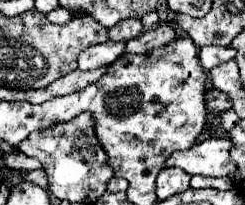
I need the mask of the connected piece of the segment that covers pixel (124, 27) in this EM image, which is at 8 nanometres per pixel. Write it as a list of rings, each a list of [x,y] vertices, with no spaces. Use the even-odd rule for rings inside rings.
[[[125,19],[123,23],[117,23],[115,27],[111,27],[111,39],[113,41],[129,41],[139,37],[143,31],[143,23],[141,19]]]

